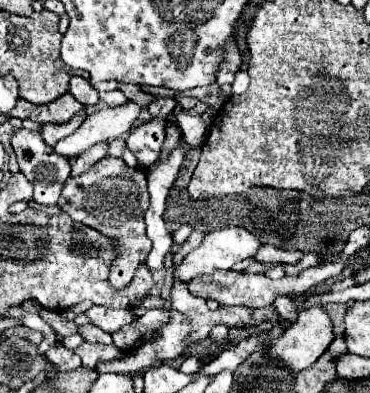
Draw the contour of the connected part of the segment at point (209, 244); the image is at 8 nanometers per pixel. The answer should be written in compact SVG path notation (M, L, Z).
M236 226L222 228L222 230L216 230L216 232L206 234L204 240L202 240L202 244L200 244L196 250L192 250L192 252L182 260L180 266L174 268L172 276L174 276L174 280L190 282L190 280L194 280L194 278L198 278L198 276L208 276L208 274L212 274L214 270L230 270L236 262L246 260L246 258L252 258L258 248L260 248L260 240L258 240L254 234L250 234L248 230L236 228Z

